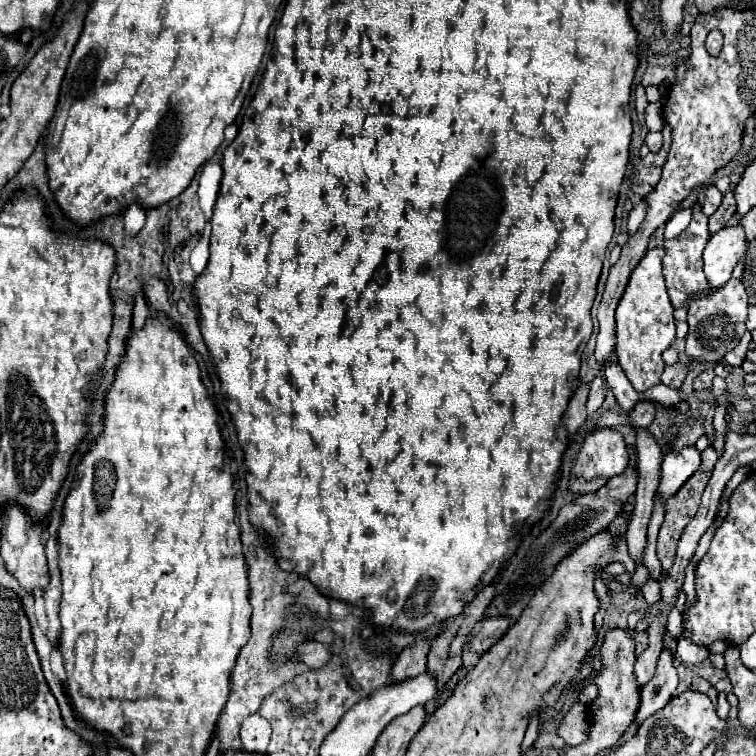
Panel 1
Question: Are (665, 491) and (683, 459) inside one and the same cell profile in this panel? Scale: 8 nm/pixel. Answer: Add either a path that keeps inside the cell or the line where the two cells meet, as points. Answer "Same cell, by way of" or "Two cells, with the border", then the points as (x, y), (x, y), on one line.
Same cell, by way of (679, 476)

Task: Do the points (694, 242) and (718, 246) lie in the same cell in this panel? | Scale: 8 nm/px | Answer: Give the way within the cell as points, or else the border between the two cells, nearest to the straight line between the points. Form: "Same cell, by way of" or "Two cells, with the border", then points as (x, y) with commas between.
Two cells, with the border (711, 235), (710, 241), (703, 251), (703, 269), (709, 285), (715, 287), (724, 286), (732, 277)

